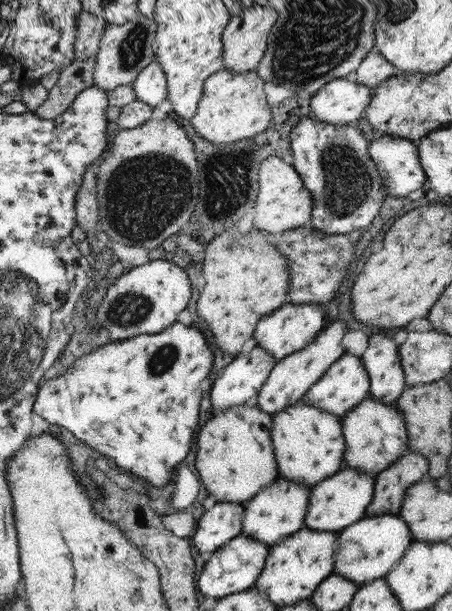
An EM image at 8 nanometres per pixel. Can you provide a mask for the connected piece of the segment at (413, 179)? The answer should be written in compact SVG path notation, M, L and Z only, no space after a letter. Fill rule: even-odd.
M382 135L371 141L367 150L385 193L390 193L392 197L404 197L426 185L415 143Z

